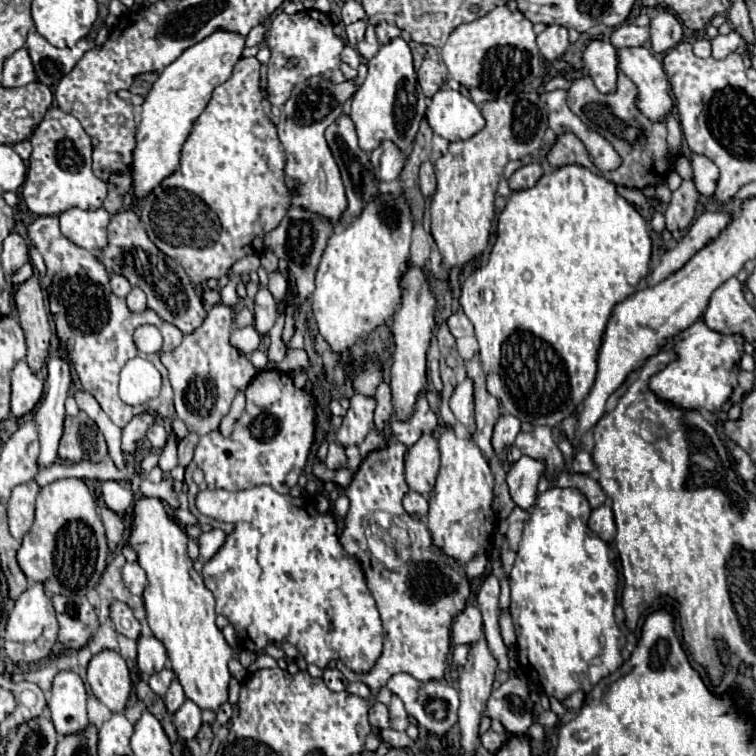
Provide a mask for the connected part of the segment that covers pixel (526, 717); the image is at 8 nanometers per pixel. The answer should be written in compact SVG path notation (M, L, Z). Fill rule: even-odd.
M510 676L498 690L492 690L486 716L500 720L512 734L524 734L536 716L534 702L530 700L528 680L524 676Z

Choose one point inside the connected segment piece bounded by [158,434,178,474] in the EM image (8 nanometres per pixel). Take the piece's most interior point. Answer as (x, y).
(168, 460)

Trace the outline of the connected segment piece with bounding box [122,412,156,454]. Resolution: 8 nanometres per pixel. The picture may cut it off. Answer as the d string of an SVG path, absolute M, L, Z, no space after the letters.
M150 412L138 414L124 427L124 434L122 434L122 452L130 454L134 452L138 446L142 446L142 440L146 438L148 428L156 422L156 416Z

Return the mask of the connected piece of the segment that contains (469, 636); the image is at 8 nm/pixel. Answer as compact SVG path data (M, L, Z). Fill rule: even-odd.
M468 606L462 614L456 616L452 626L452 640L456 644L472 644L484 638L482 632L482 614L476 606Z

